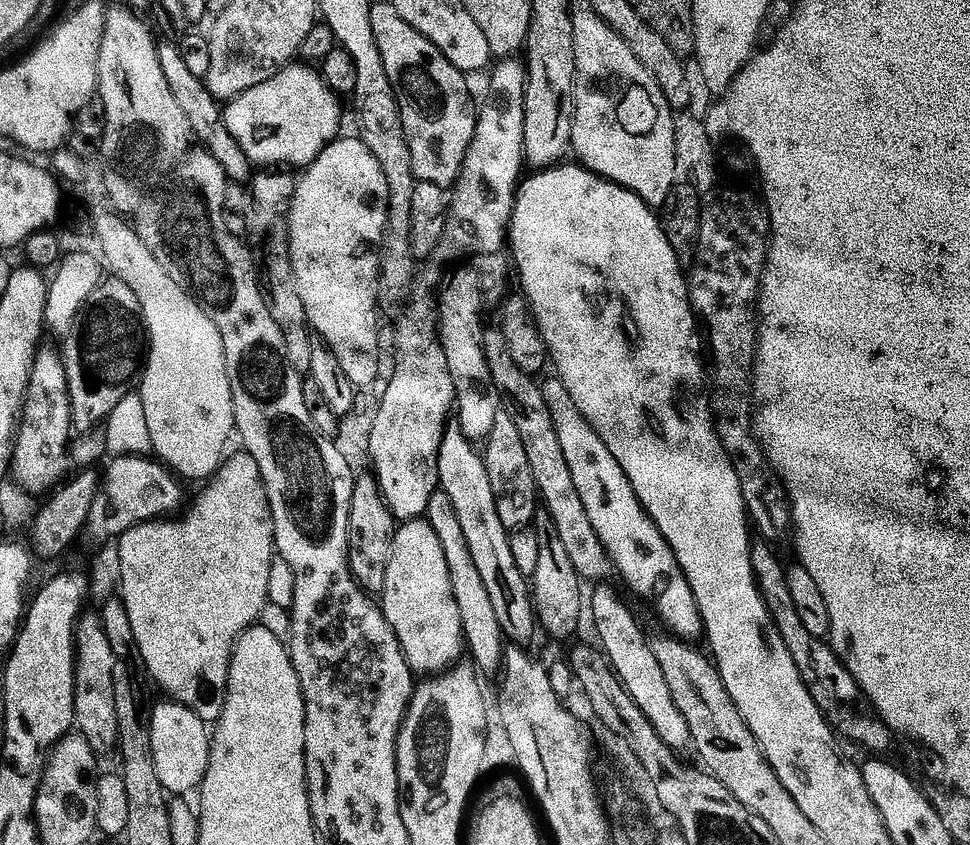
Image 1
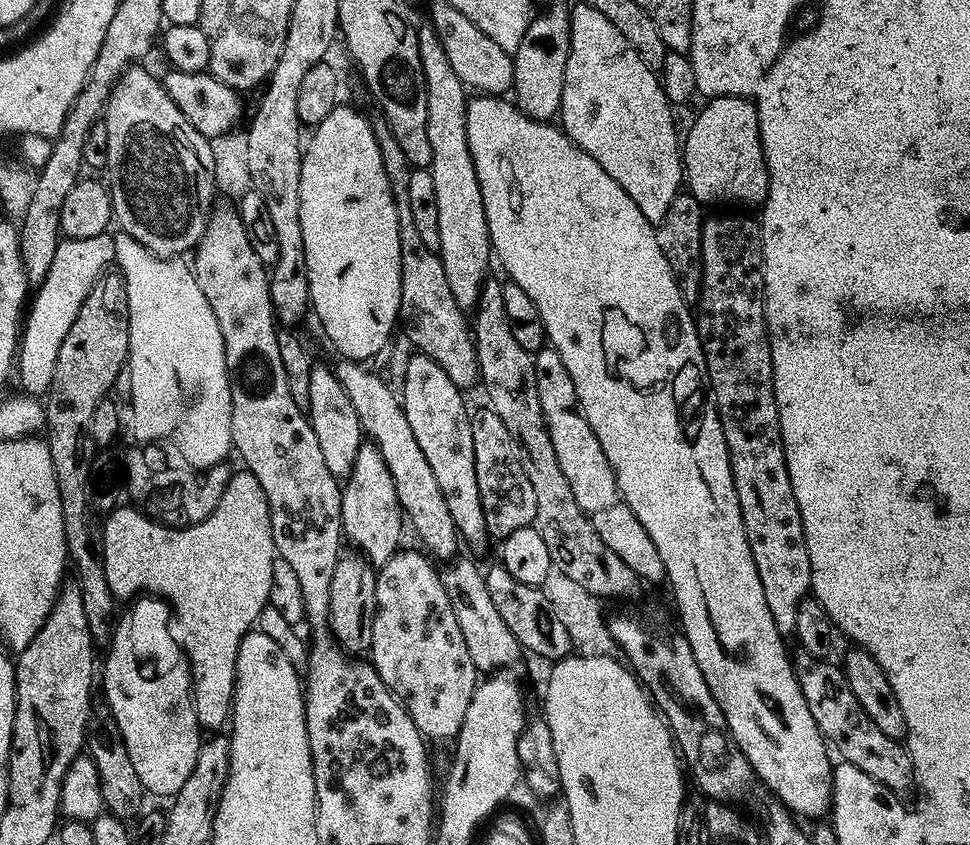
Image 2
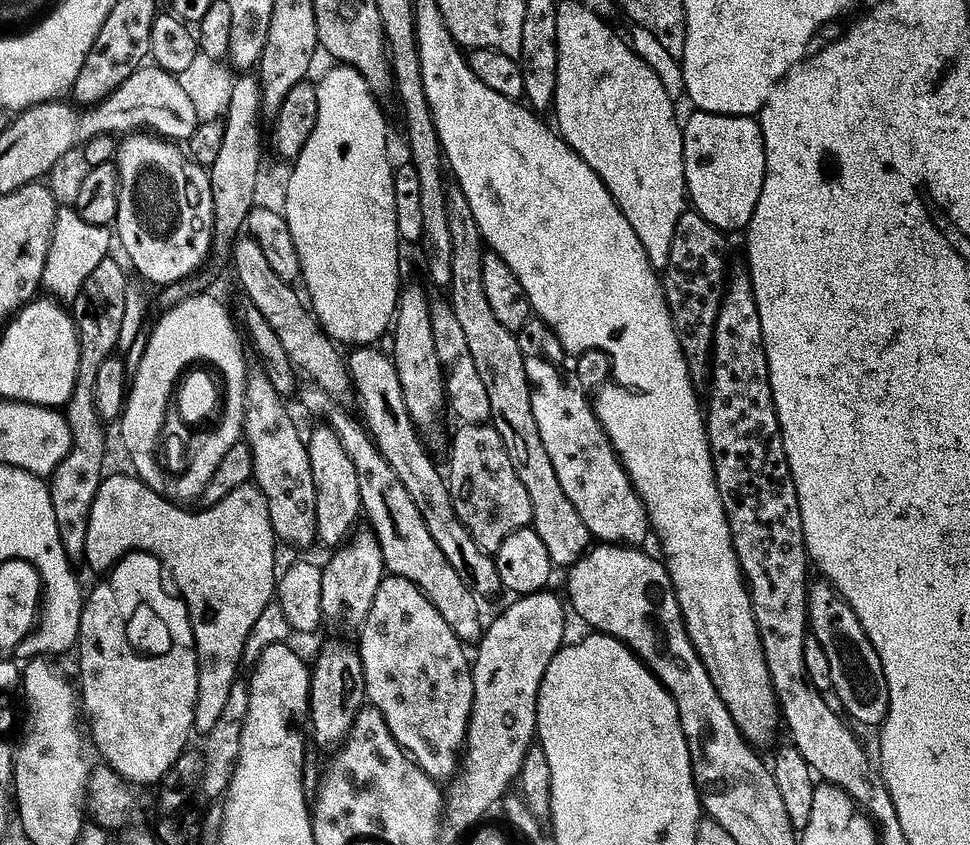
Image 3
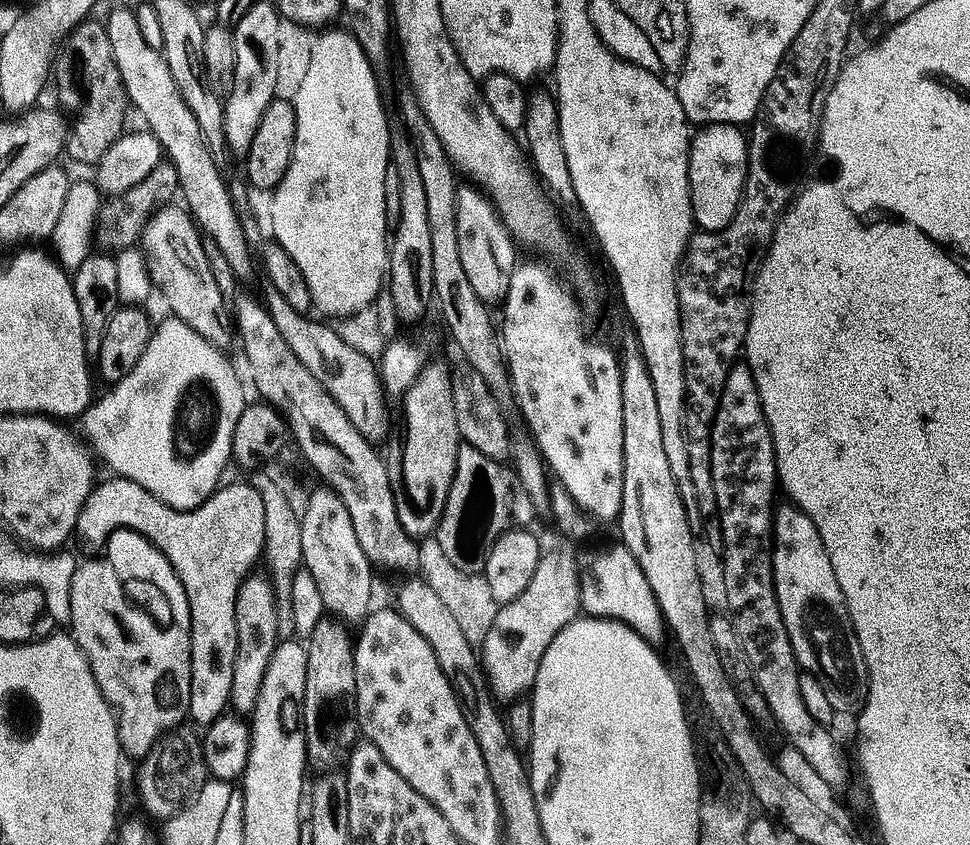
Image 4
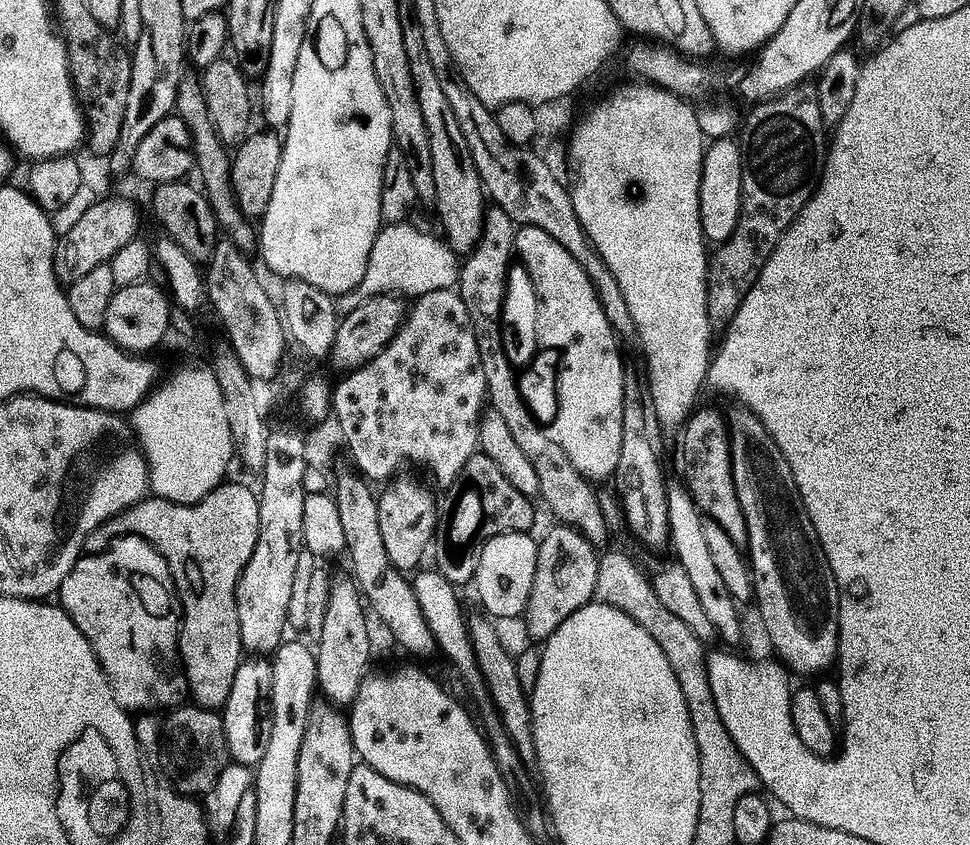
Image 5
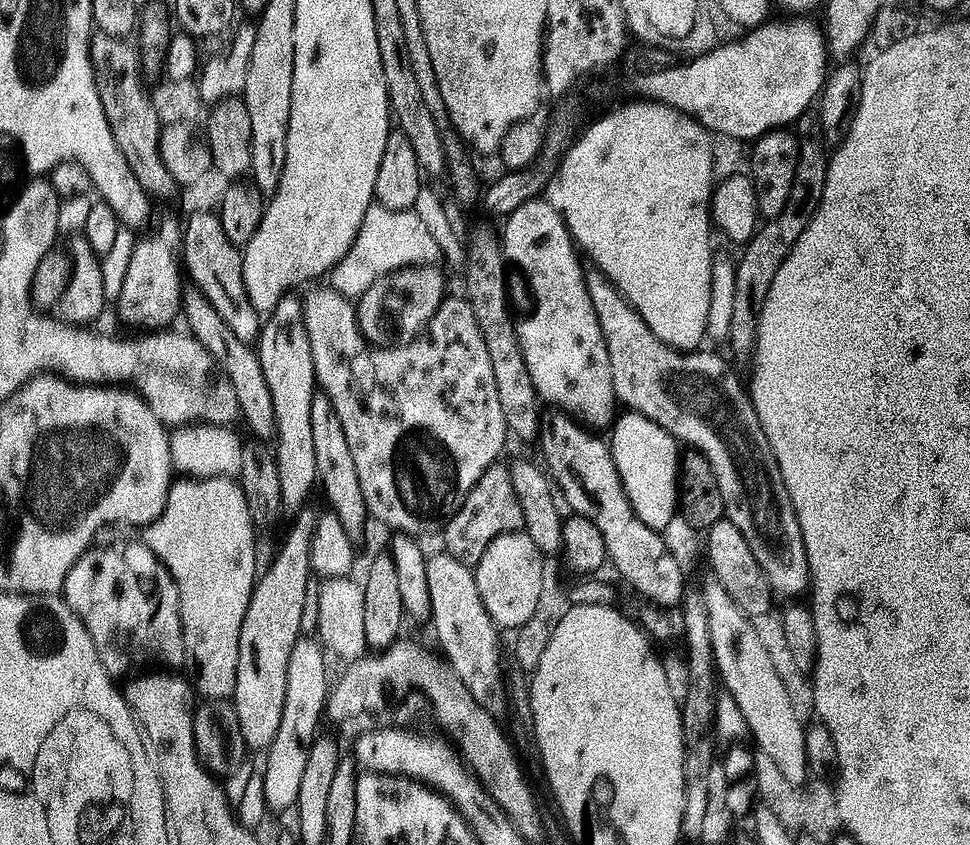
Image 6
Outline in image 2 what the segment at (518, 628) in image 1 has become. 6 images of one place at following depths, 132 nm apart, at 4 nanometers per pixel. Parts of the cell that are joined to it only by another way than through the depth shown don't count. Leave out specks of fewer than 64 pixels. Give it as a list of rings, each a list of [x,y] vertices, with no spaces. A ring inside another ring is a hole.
[[[423,354],[413,357],[404,372],[402,391],[404,413],[410,422],[410,430],[414,430],[414,438],[418,438],[418,446],[422,446],[426,462],[430,462],[430,470],[434,470],[434,478],[438,478],[438,487],[446,498],[446,506],[450,506],[450,514],[460,531],[461,541],[476,552],[484,552],[490,545],[490,537],[482,494],[478,490],[474,430],[470,407],[464,401],[465,393],[454,386],[454,382],[450,382],[446,370],[442,370],[438,362]]]

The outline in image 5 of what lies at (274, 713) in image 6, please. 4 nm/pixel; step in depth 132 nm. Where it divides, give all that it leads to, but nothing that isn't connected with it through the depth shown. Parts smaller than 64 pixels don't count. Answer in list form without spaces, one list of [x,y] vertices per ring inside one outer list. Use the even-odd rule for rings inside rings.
[[[248,658],[243,661],[234,678],[234,690],[222,709],[228,755],[242,767],[257,769],[262,758],[266,758],[266,749],[270,746],[270,734],[274,730],[272,721],[272,687],[274,670],[264,658]]]

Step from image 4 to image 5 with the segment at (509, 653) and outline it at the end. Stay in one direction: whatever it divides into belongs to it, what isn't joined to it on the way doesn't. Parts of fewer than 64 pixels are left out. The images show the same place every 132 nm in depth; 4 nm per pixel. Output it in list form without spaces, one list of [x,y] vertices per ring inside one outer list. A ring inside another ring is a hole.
[[[567,526],[555,527],[545,534],[544,540],[542,536],[539,541],[534,588],[528,599],[528,607],[522,613],[531,639],[536,642],[547,641],[562,626],[562,622],[596,600],[601,559],[597,545],[590,543],[578,530]]]

